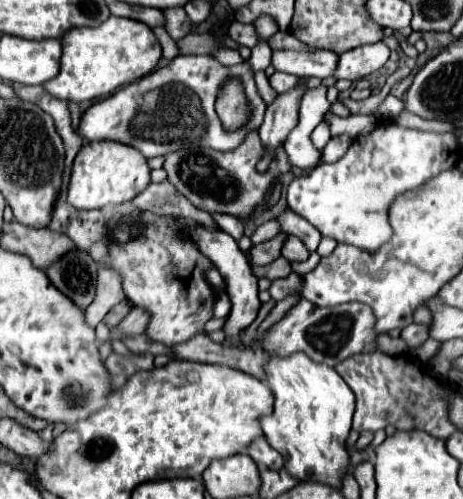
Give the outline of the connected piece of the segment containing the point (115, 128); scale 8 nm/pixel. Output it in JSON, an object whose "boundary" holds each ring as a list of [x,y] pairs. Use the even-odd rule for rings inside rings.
{"boundary":[[[183,54],[171,60],[167,66],[153,70],[149,76],[119,88],[109,98],[95,102],[83,114],[79,124],[79,134],[87,138],[89,142],[115,140],[115,142],[129,144],[141,150],[147,158],[165,156],[177,148],[185,148],[185,132],[187,132],[187,148],[189,144],[201,144],[205,148],[215,148],[215,150],[233,150],[237,148],[237,144],[241,144],[241,140],[245,140],[249,132],[261,126],[265,108],[267,104],[261,100],[257,92],[249,62],[223,66],[223,64],[217,64],[213,56],[207,56],[207,54],[197,54],[197,56]],[[231,76],[241,78],[247,100],[253,106],[253,116],[249,124],[245,124],[243,128],[235,132],[227,132],[215,112],[217,90]]]}

